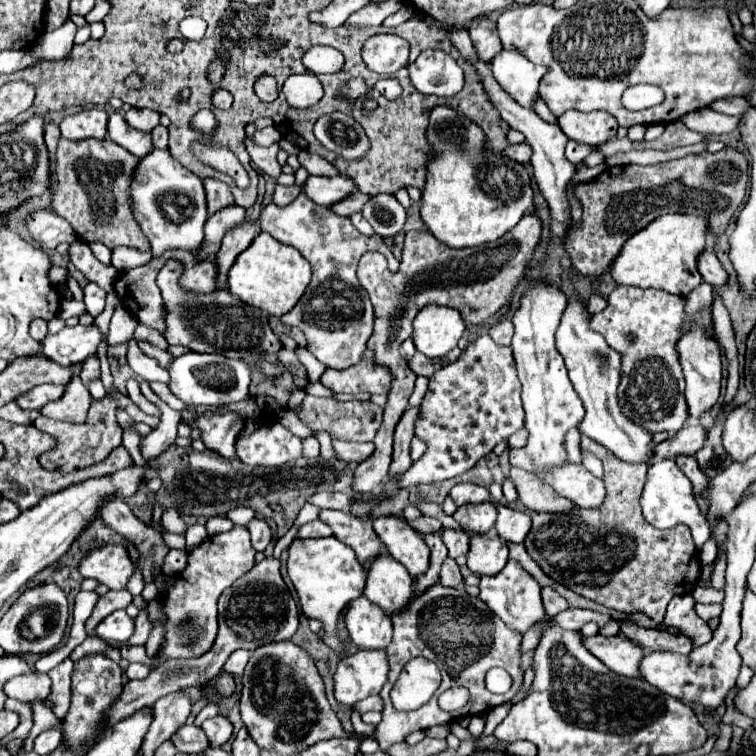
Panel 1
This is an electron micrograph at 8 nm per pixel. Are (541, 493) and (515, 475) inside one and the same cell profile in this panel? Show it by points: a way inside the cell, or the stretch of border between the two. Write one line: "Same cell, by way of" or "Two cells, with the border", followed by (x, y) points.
Same cell, by way of (528, 485)

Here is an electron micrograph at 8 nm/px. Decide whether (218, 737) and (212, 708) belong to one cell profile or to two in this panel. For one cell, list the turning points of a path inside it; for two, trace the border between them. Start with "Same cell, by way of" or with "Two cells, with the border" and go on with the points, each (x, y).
Two cells, with the border (201, 727), (206, 720), (210, 719), (211, 717), (218, 716), (218, 714), (222, 713)

